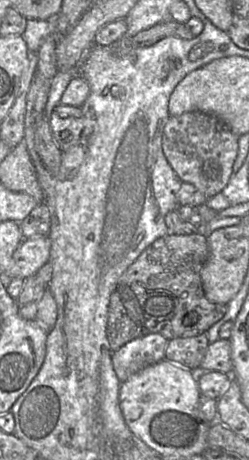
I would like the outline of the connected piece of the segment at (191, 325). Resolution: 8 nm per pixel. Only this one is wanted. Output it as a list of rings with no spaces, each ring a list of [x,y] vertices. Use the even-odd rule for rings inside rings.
[[[206,233],[167,234],[149,245],[125,270],[111,293],[106,334],[112,352],[148,334],[161,334],[168,341],[206,333],[226,313],[227,304],[213,303],[204,293],[202,268],[208,258]]]

